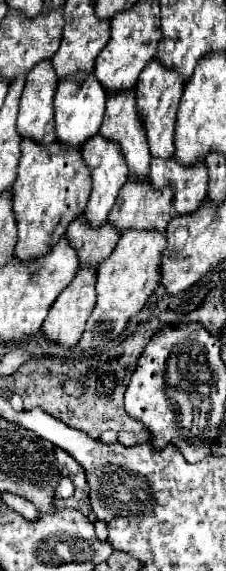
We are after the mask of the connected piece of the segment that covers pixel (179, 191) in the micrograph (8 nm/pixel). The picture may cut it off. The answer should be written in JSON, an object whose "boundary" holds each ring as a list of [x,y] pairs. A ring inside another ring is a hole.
{"boundary":[[[151,158],[149,180],[155,190],[165,186],[173,190],[173,208],[177,216],[193,214],[207,196],[207,168],[203,162],[191,168],[183,168],[175,158]]]}

